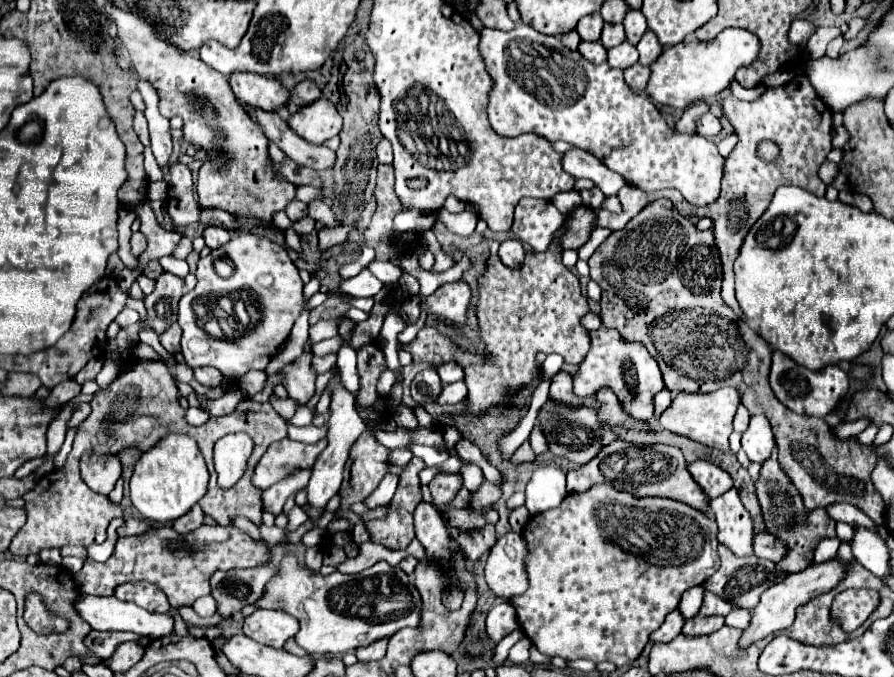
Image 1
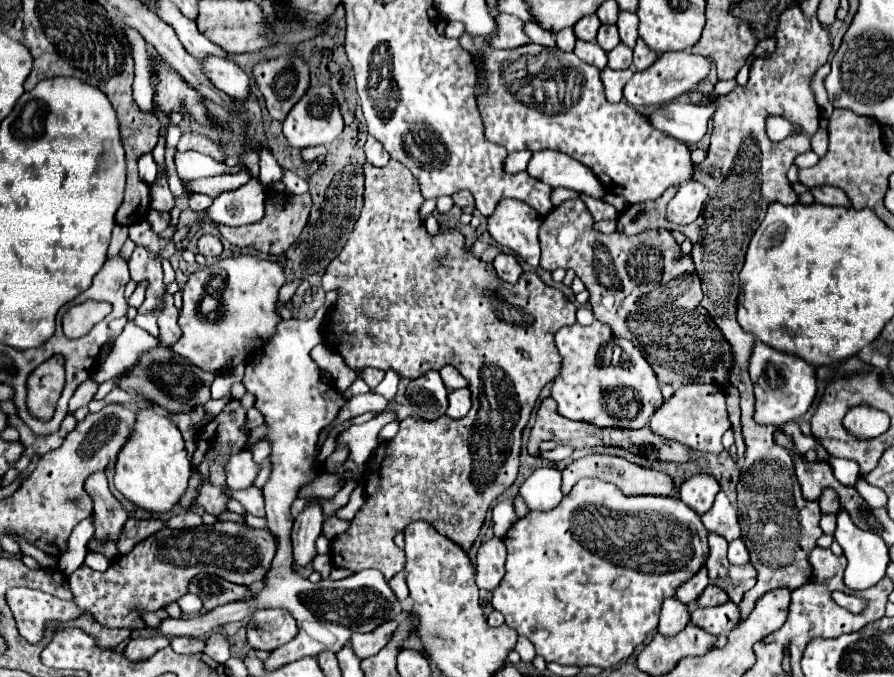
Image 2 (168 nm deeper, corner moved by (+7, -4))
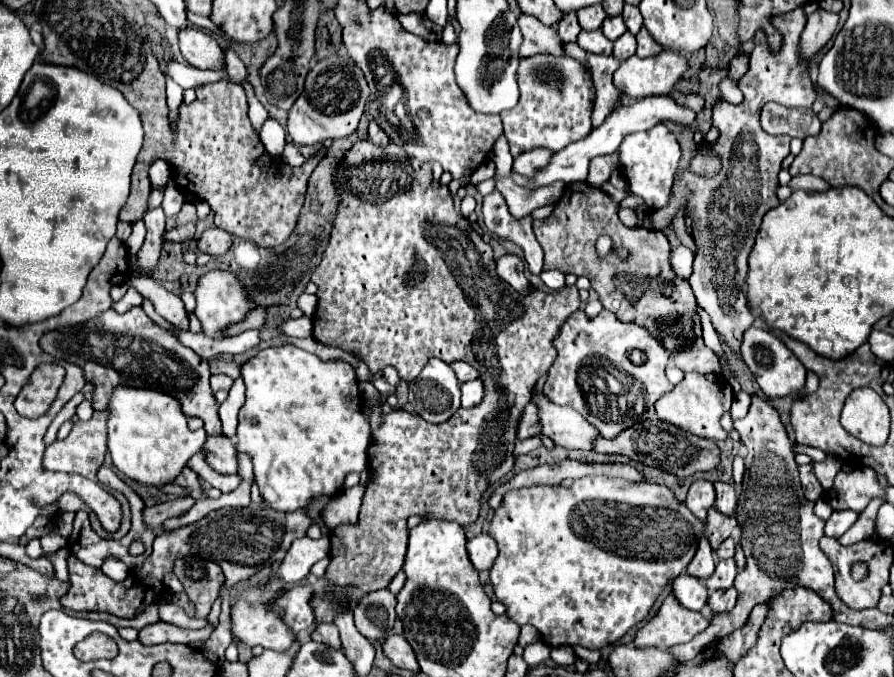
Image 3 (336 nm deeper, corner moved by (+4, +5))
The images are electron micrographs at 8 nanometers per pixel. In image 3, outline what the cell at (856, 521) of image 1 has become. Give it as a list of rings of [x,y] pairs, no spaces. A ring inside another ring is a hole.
[[[828,455],[828,459],[824,463],[814,463],[814,473],[826,493],[832,491],[834,477],[838,471],[840,471],[840,459],[836,455]]]

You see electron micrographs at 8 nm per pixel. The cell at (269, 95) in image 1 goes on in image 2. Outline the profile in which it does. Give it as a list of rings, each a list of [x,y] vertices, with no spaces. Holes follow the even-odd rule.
[[[205,56],[201,60],[201,66],[203,74],[221,92],[235,98],[245,98],[249,94],[249,76],[233,60],[219,56]]]

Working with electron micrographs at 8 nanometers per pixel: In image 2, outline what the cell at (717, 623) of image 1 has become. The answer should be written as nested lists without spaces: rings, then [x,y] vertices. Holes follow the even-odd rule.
[[[731,600],[713,608],[695,608],[691,612],[691,622],[713,636],[729,634],[739,624],[739,610]]]

